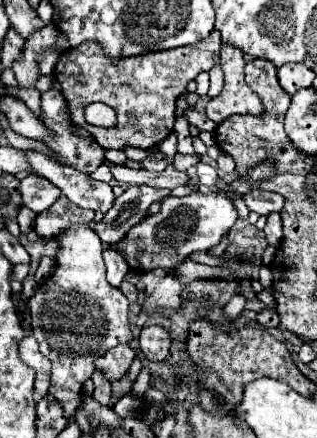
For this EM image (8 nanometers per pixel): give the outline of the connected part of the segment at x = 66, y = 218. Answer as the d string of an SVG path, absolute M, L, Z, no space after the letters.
M61 195L57 199L57 203L53 203L53 207L49 207L43 213L37 215L35 233L39 237L51 239L71 223L89 223L89 221L93 221L93 215L95 215L93 211L81 209L75 203L69 203L69 199L65 199L65 195Z

